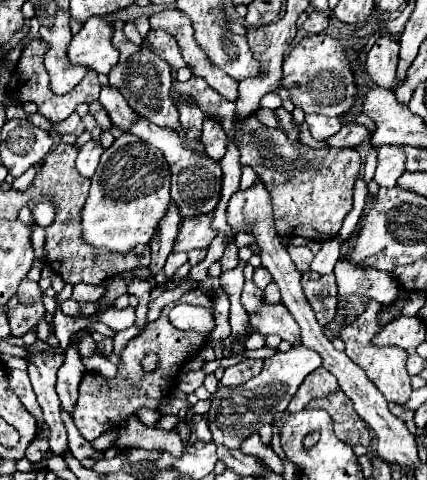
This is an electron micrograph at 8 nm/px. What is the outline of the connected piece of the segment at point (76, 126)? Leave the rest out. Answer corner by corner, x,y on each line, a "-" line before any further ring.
71,114
67,120
63,120
63,122
59,122
57,126
55,126
55,130
59,134
81,134
85,128
83,128
83,124
81,124
81,118
77,116
77,114

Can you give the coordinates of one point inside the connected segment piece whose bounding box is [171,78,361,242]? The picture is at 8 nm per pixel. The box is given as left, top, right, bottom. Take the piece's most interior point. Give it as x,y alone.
311,189

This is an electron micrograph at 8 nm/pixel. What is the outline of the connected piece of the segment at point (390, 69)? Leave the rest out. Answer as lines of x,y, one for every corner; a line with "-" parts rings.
383,34
371,46
367,54
367,72
373,82
381,88
393,88
395,72
397,72
397,56
399,56
399,42
391,34

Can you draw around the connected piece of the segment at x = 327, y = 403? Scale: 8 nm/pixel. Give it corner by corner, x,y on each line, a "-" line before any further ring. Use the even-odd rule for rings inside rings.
337,390
325,398
319,400
311,400
307,404
307,408
323,408
329,412
331,420
333,420
333,432
335,436
339,436
341,442
349,444
349,446
365,446
369,448
371,444
371,432
367,430
365,422
361,418
357,418
355,410
353,410
353,402
349,402
349,398

